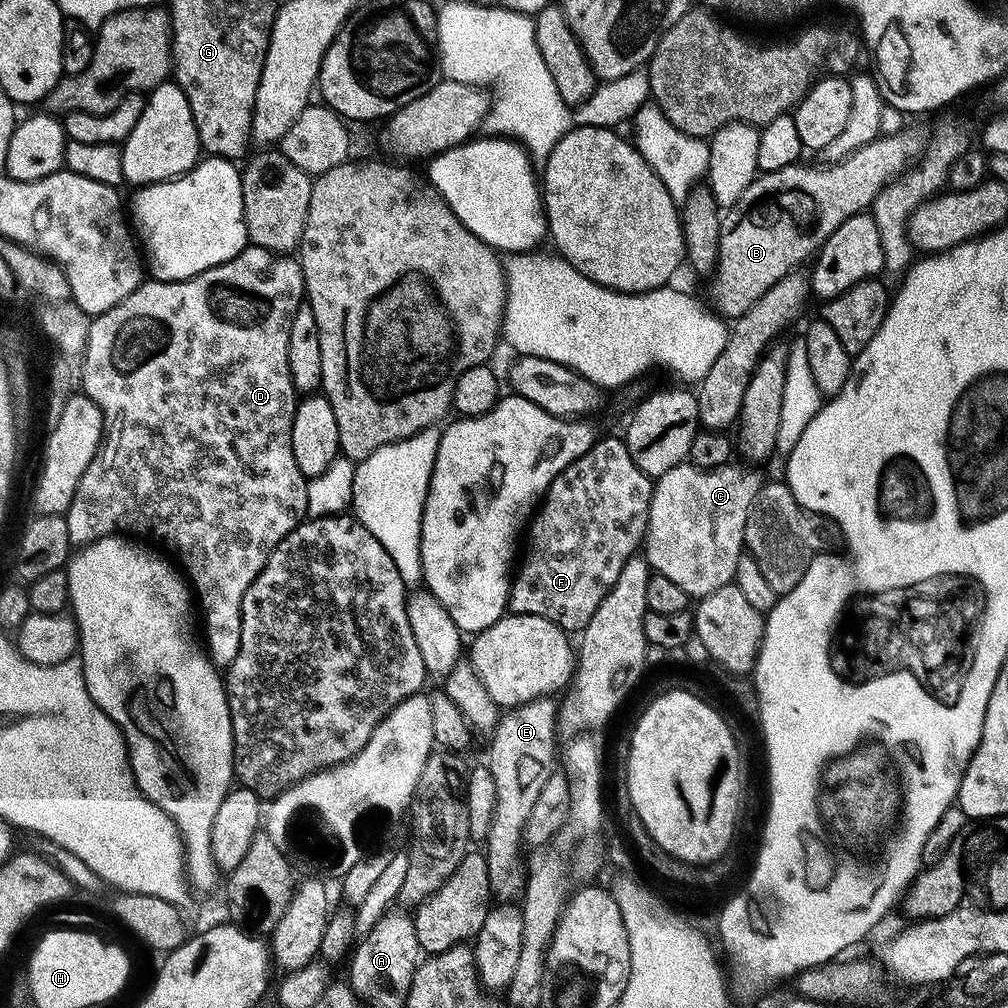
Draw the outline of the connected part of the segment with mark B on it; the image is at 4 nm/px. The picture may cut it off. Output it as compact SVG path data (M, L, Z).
M896 132L893 136L881 134L874 142L862 146L854 154L841 158L837 164L811 168L810 165L804 164L805 162L797 162L782 170L760 172L758 179L746 190L746 194L742 194L740 201L733 204L724 216L728 228L720 228L720 245L714 273L715 311L724 318L746 315L750 306L754 306L754 302L758 302L758 298L762 298L762 294L766 294L770 286L786 278L786 274L804 266L800 264L807 265L828 241L830 234L834 234L834 230L838 230L838 226L846 222L846 218L859 216L865 210L871 209L874 198L878 198L881 190L901 175L913 160L925 151L925 148L925 141L923 139L920 141L914 132Z

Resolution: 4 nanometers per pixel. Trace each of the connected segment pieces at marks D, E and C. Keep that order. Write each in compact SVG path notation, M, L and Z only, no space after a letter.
M247 246L232 260L222 262L188 280L162 281L152 278L140 283L117 308L106 310L88 326L85 362L79 376L81 375L80 380L84 383L83 395L89 396L104 416L104 434L100 449L96 451L90 466L86 466L86 474L82 474L64 516L68 537L73 546L93 544L95 540L113 534L131 534L136 538L153 536L168 544L169 550L176 552L175 559L182 568L184 563L183 571L194 589L199 611L200 608L204 611L202 636L206 641L206 651L217 666L231 666L238 654L238 646L242 642L242 598L246 590L250 590L254 578L258 578L270 554L306 516L308 480L302 470L298 470L298 462L294 462L292 449L292 423L298 393L292 384L290 366L286 362L290 322L305 300L304 275L299 259L265 248Z
M541 698L507 709L490 734L492 745L488 748L486 766L490 774L494 774L496 805L486 841L486 859L488 884L492 887L493 897L500 902L516 902L524 895L526 867L520 857L520 848L525 847L524 827L530 818L530 810L534 810L534 802L538 802L538 794L542 794L542 786L546 786L552 777L552 763L558 760L558 704L554 701Z
M683 463L674 466L674 470L666 470L666 474L655 477L652 485L652 501L648 511L648 530L642 545L649 569L655 575L670 578L690 598L699 598L706 594L714 594L722 586L733 583L736 579L738 558L745 551L744 531L746 518L750 514L752 504L766 480L755 472L755 467L736 468L735 463L723 464L714 470L702 470L693 464Z

